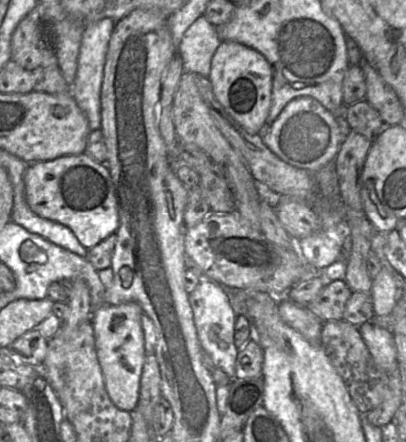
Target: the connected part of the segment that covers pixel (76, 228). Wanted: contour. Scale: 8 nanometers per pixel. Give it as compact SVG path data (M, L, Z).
M88 153L29 163L23 180L30 209L42 218L69 227L85 248L90 249L116 233L119 215L114 184L106 165L95 161Z

